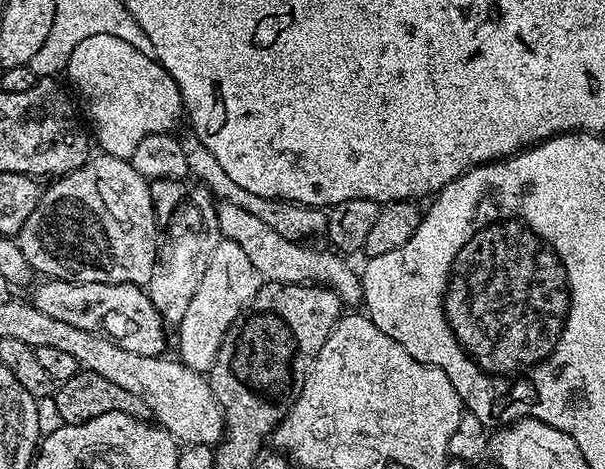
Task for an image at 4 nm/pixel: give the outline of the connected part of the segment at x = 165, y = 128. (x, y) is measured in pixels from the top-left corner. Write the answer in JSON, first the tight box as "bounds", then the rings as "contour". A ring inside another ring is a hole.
{"bounds":[65,34,185,159],"contour":[[[102,34],[81,40],[73,48],[73,56],[69,56],[65,78],[71,81],[70,89],[77,98],[79,93],[81,106],[83,101],[87,109],[86,121],[89,126],[91,121],[98,149],[114,158],[131,159],[145,136],[174,131],[185,114],[183,97],[173,76],[152,55],[137,52],[133,44],[125,44],[117,36]]]}

